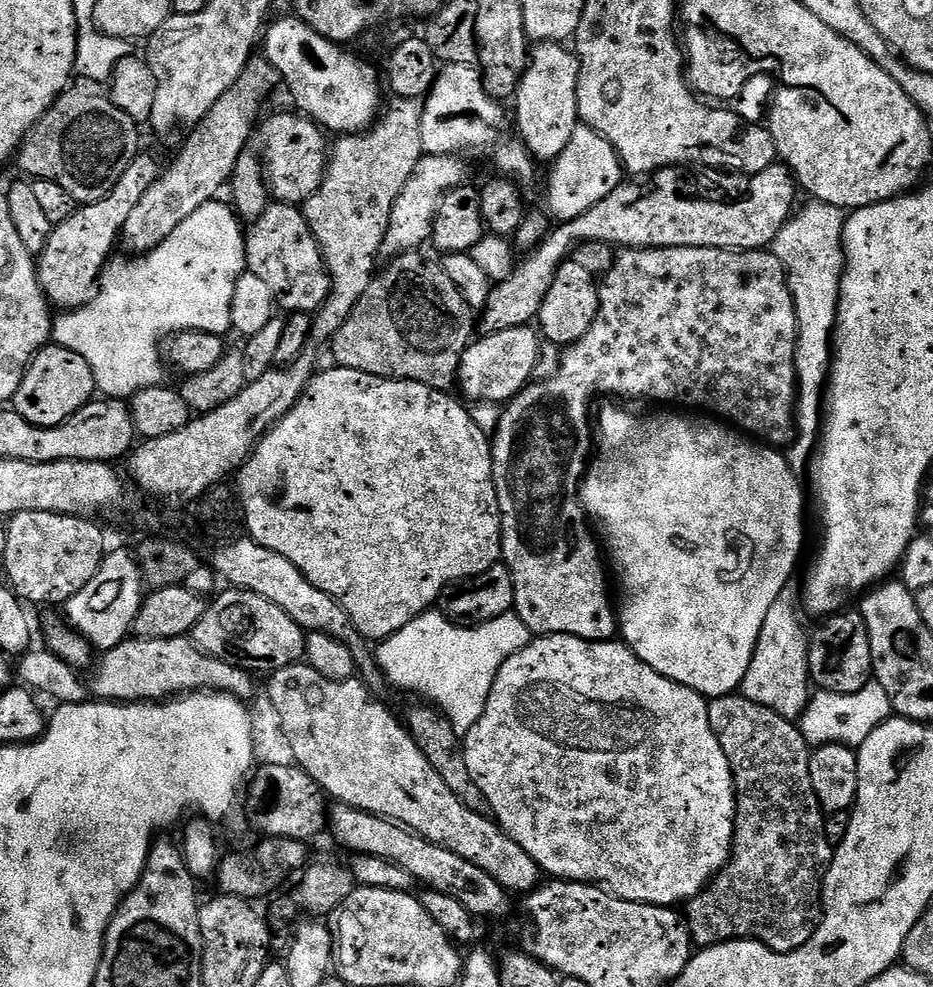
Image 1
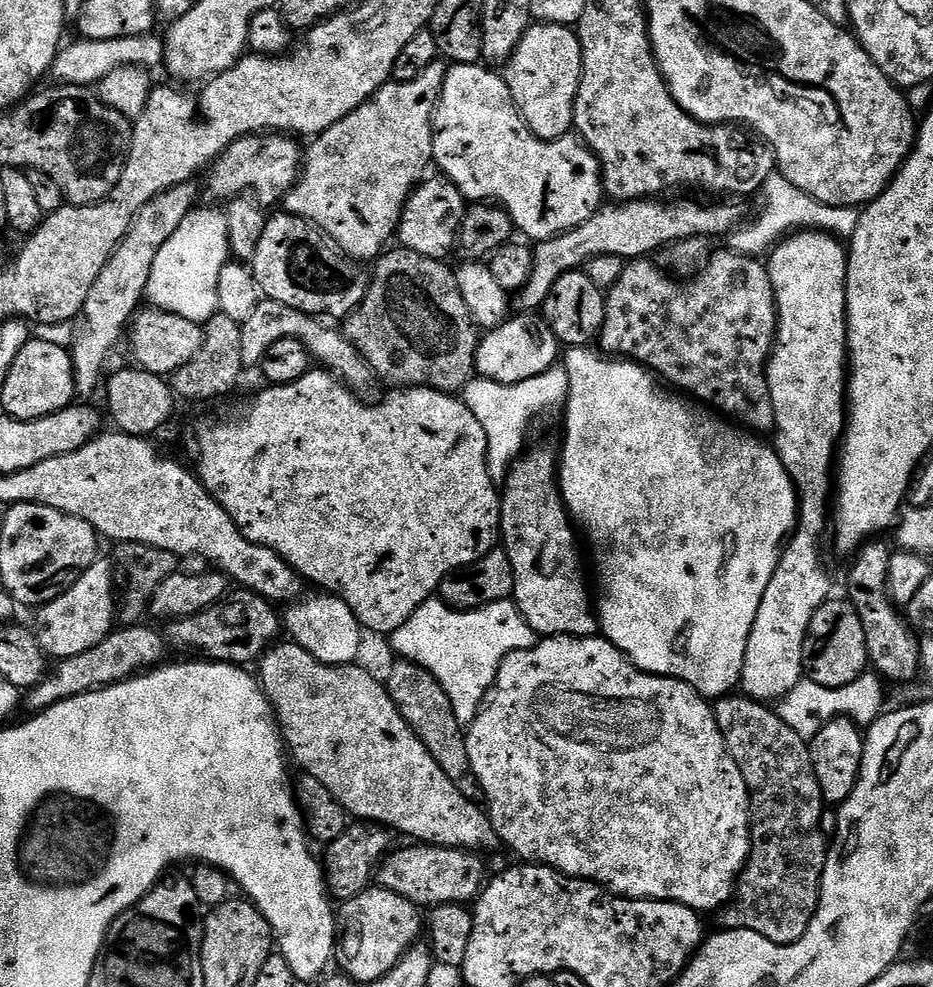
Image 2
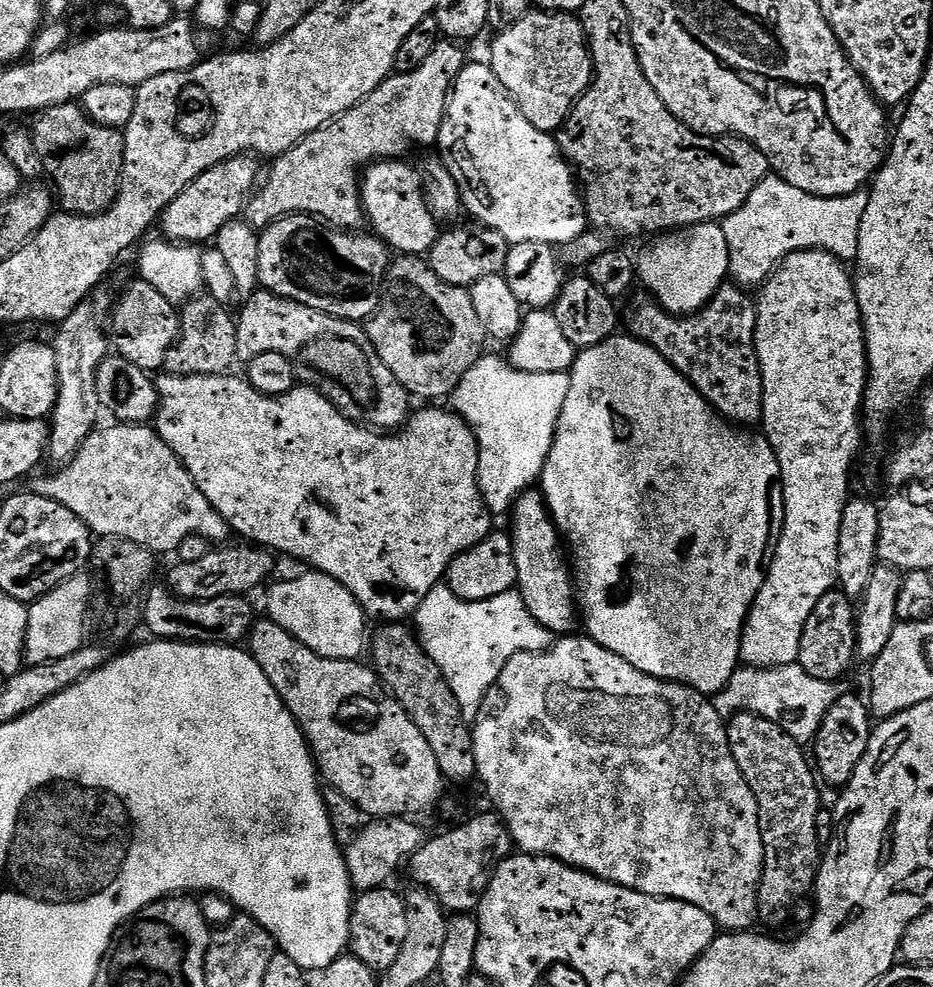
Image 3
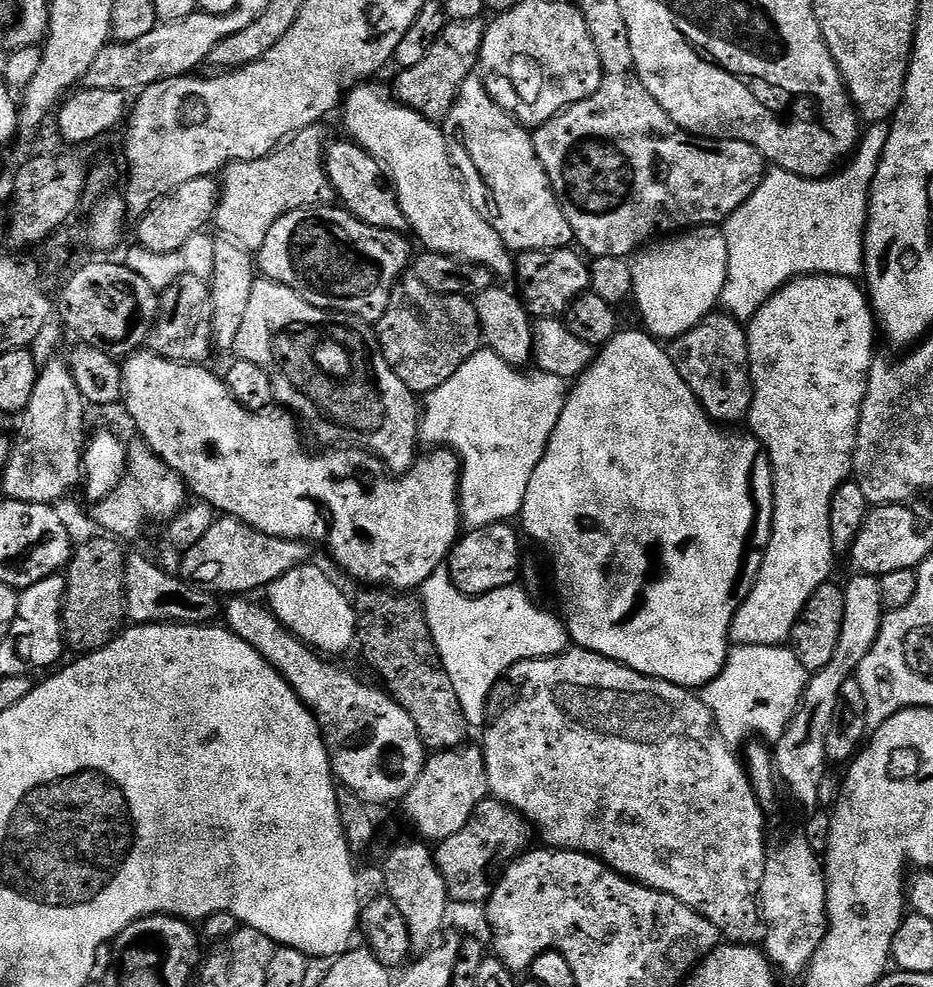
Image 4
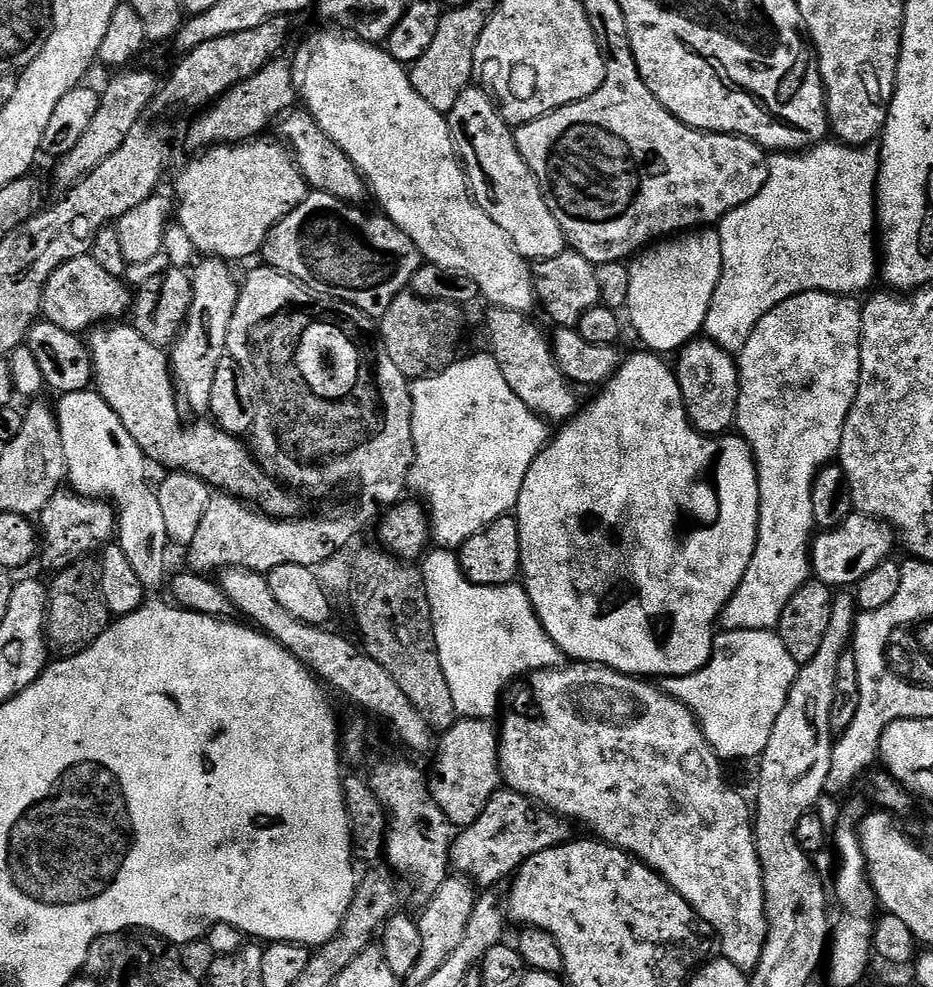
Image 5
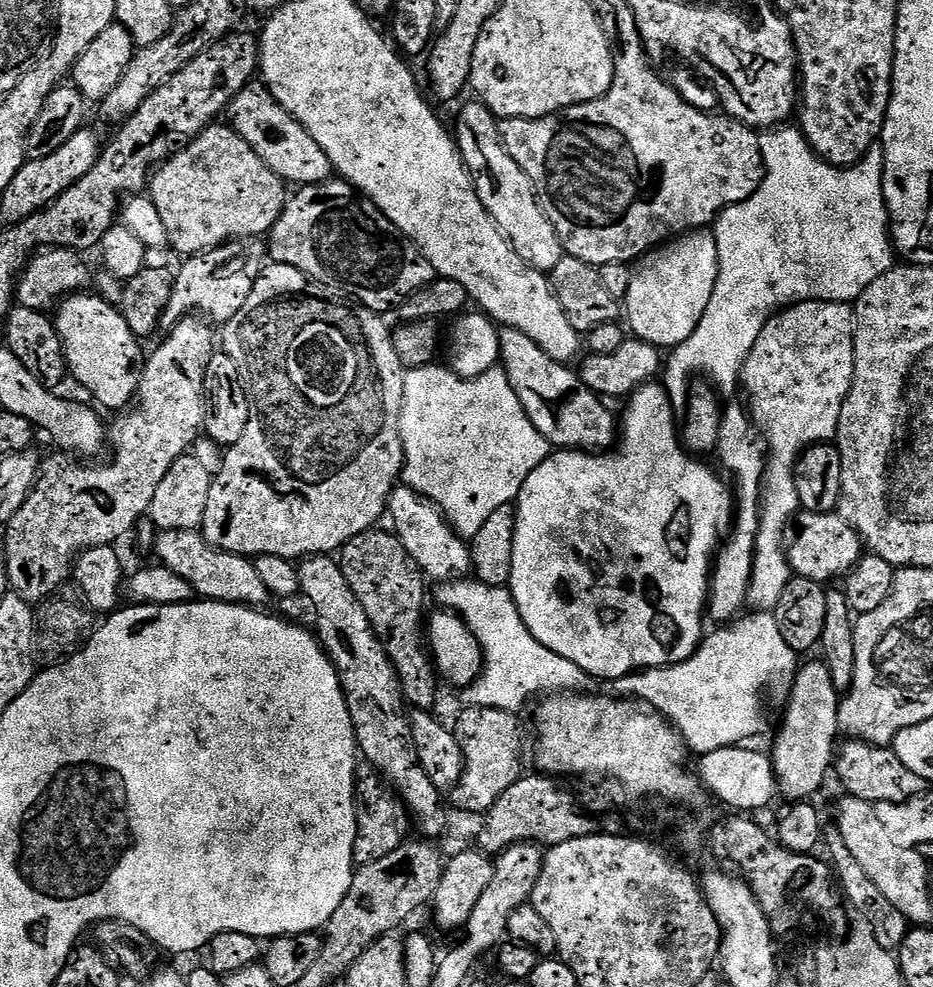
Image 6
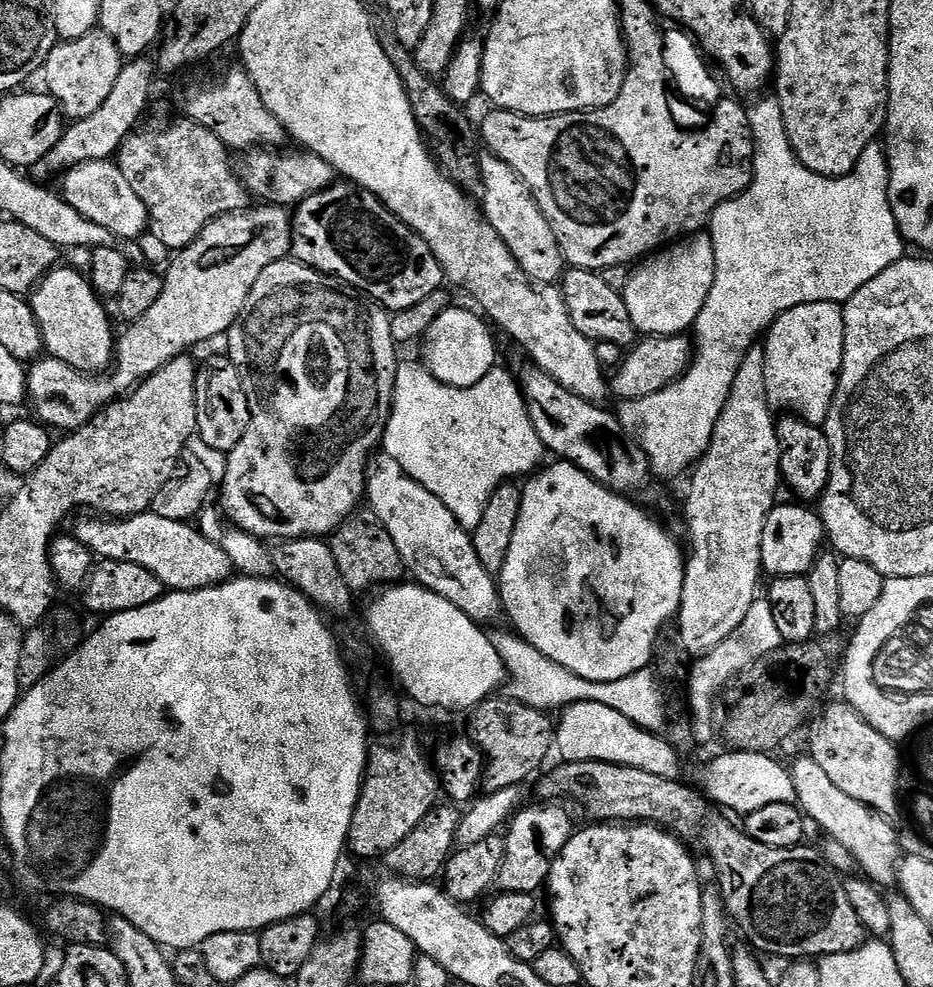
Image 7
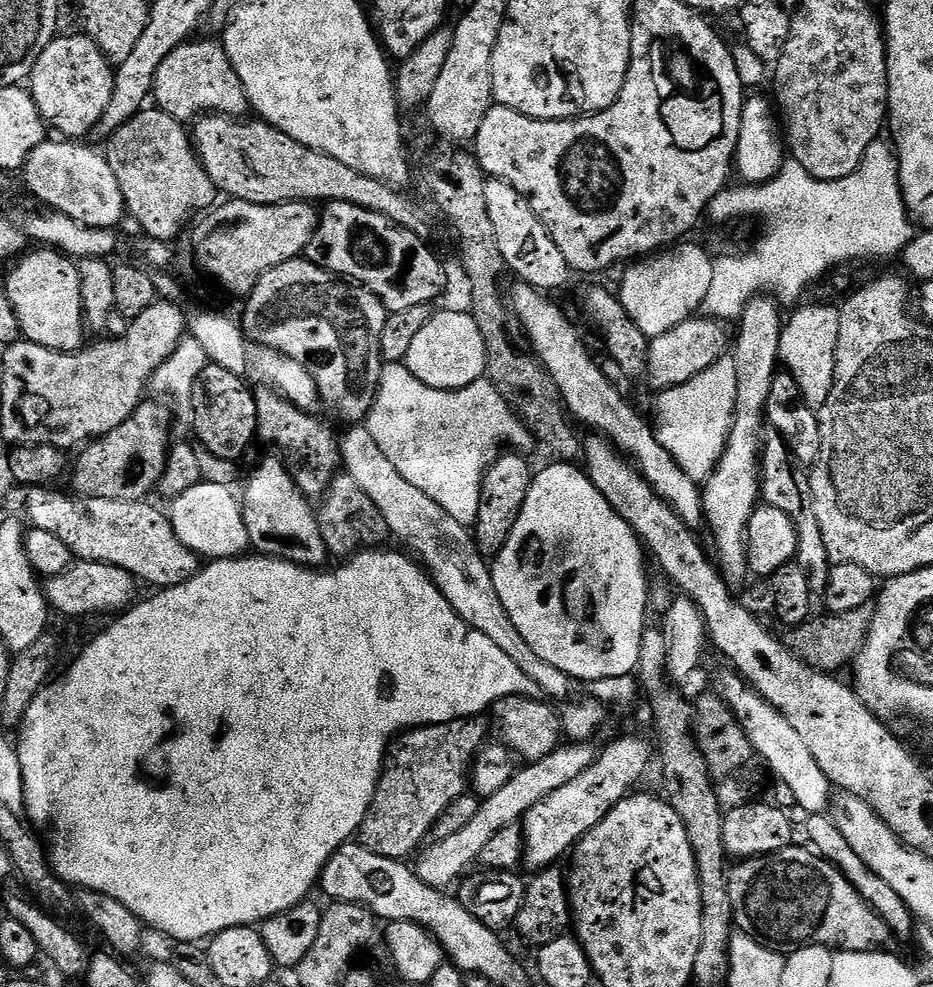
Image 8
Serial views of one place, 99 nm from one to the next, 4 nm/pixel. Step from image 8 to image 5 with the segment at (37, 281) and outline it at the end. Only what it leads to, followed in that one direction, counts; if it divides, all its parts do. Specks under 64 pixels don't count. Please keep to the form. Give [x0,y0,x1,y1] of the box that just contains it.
[86,324,296,517]

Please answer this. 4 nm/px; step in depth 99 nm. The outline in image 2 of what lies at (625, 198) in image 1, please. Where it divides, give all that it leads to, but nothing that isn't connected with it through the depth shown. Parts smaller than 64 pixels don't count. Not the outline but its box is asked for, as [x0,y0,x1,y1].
[514,198,745,314]

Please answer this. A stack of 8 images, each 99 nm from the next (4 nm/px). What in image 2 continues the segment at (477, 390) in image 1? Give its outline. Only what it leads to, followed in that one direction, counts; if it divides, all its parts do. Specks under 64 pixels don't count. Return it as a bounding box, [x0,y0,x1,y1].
[475,314,562,385]

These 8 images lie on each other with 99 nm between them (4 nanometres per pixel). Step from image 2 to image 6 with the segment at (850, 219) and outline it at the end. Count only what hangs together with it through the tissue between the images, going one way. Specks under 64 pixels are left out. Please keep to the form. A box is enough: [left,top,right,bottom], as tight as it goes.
[662,126,894,410]

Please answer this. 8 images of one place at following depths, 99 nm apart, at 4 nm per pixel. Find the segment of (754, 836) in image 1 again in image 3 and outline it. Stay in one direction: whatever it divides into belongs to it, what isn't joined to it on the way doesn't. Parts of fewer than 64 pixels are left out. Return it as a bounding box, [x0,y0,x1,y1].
[727,712,822,924]

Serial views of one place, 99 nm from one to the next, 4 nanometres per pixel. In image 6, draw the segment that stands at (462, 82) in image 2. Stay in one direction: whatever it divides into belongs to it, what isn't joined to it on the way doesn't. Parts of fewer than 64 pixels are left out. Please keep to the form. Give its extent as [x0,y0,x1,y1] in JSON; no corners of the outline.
[454,102,564,274]

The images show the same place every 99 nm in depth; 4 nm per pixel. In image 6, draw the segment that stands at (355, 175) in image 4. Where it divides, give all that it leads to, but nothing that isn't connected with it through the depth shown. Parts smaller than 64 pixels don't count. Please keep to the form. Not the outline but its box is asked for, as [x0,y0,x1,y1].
[226,83,334,185]

